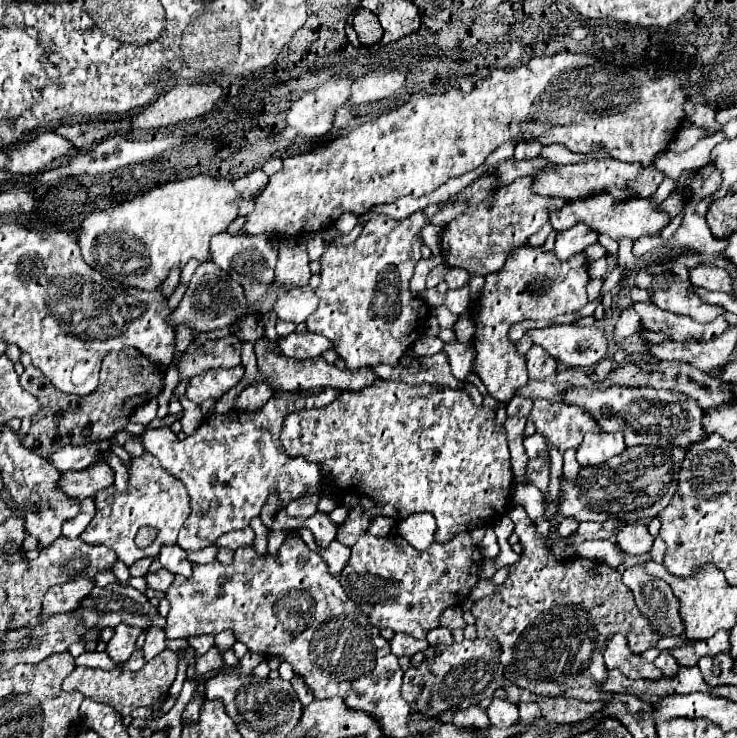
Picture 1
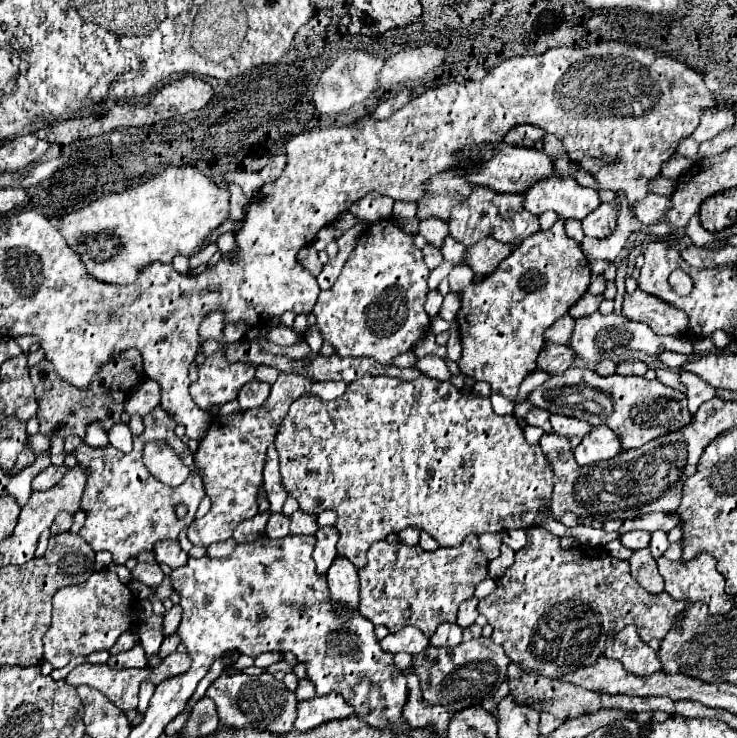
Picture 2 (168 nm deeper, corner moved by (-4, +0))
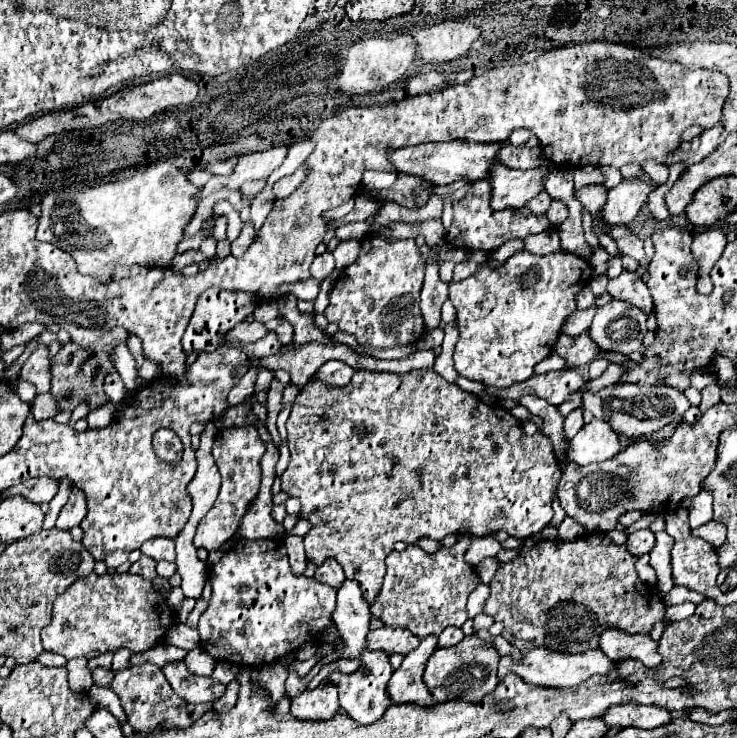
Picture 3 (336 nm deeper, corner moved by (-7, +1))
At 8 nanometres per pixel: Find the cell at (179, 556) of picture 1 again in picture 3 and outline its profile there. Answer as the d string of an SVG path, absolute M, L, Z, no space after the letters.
M153 538L141 546L141 552L145 556L151 556L153 560L165 560L173 562L175 560L175 542L171 538Z

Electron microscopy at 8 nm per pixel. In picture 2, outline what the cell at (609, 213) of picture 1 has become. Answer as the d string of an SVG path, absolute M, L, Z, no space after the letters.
M550 177L540 179L532 185L522 207L534 215L542 211L556 211L562 219L584 219L600 205L598 191L592 187L580 187L572 177Z

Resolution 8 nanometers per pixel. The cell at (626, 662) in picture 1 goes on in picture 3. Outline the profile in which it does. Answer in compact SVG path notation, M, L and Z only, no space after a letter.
M617 628L605 630L601 634L601 650L615 662L621 660L639 660L647 668L655 668L661 664L661 654L657 652L657 642L651 640L649 634L627 634Z

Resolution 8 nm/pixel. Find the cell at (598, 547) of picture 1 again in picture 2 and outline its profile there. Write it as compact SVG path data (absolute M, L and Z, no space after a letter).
M642 549L630 557L630 569L632 569L632 577L640 583L642 589L646 589L654 595L664 591L664 581L660 577L656 561L652 559L648 549Z

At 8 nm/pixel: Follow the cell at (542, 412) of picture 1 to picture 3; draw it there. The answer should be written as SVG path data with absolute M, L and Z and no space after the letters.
M575 408L569 412L565 418L565 436L571 440L579 430L583 428L583 418L581 418L581 408Z

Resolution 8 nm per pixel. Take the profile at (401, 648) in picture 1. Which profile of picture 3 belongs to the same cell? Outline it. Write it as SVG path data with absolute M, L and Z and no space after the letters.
M383 626L379 630L371 630L367 636L369 648L373 650L385 650L387 654L409 654L419 646L419 638L411 634L407 628L391 628Z

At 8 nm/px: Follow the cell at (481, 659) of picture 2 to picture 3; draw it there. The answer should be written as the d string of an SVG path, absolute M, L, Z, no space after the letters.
M471 634L465 636L455 646L437 648L425 666L423 682L427 684L435 702L477 702L491 694L499 684L497 678L499 658L501 656L497 654L495 646L487 646L485 640Z

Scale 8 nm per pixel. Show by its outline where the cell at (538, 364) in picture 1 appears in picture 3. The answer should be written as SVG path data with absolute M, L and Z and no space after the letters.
M583 332L581 336L575 336L575 338L561 334L555 344L555 352L567 362L569 368L577 368L591 362L599 354L599 348L597 344L593 344L589 334Z

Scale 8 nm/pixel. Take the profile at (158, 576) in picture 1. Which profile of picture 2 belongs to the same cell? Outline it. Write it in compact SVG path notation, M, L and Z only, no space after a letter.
M148 561L148 563L138 563L132 571L132 579L134 581L140 581L148 587L158 587L164 579L164 573L160 569L160 565L156 561Z

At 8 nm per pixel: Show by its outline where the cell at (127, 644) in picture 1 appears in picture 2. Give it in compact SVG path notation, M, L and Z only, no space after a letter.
M138 643L134 649L130 651L124 651L124 653L118 653L118 655L112 655L108 659L108 665L110 667L136 667L136 669L144 669L148 665L148 659L146 659L146 653L142 649L142 645Z

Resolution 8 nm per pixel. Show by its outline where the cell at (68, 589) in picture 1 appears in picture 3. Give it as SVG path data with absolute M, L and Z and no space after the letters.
M95 572L89 576L83 576L75 584L67 588L65 594L61 594L53 604L53 622L43 628L41 640L43 648L53 654L61 654L67 660L73 658L93 658L103 652L113 652L117 648L129 648L133 652L145 652L155 642L163 640L167 628L173 624L173 610L169 610L165 596L159 596L149 580L143 580L141 576L133 576L131 572L115 572L115 574L103 574L97 576Z

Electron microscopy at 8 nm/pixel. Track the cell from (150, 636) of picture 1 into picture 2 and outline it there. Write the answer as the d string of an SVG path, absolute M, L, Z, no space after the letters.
M174 633L174 635L170 635L170 637L166 637L166 639L162 641L162 647L160 647L160 653L158 653L158 655L164 659L164 657L168 657L170 653L174 653L178 645L180 645L180 637Z

